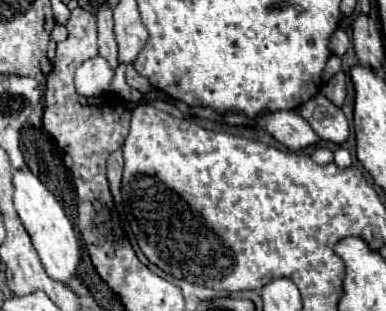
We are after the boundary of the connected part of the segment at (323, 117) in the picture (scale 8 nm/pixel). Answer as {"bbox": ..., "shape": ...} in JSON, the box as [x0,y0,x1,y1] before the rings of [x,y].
{"bbox":[297,92,349,144],"shape":[[[321,92],[297,108],[297,112],[311,124],[315,134],[331,144],[343,144],[349,138],[349,122],[341,108],[335,108]]]}

